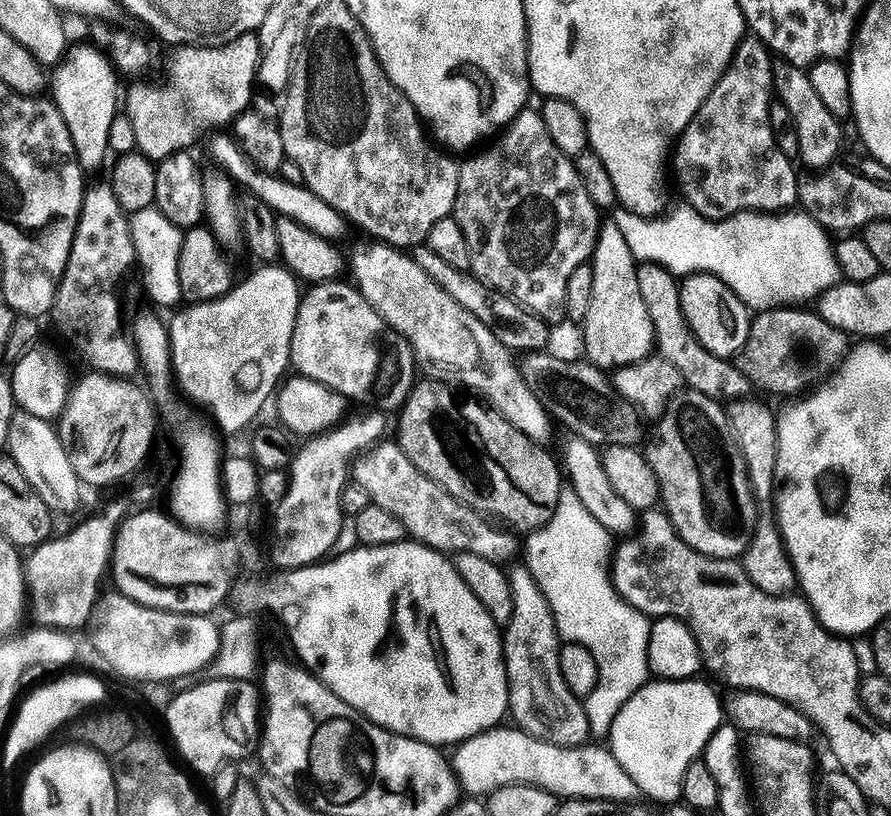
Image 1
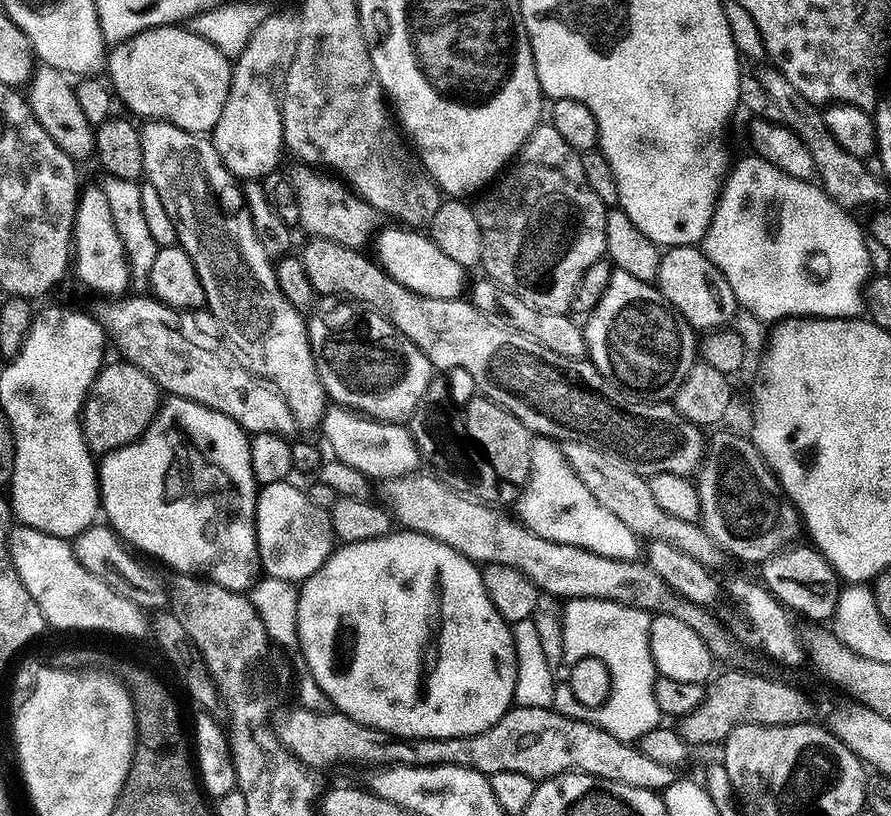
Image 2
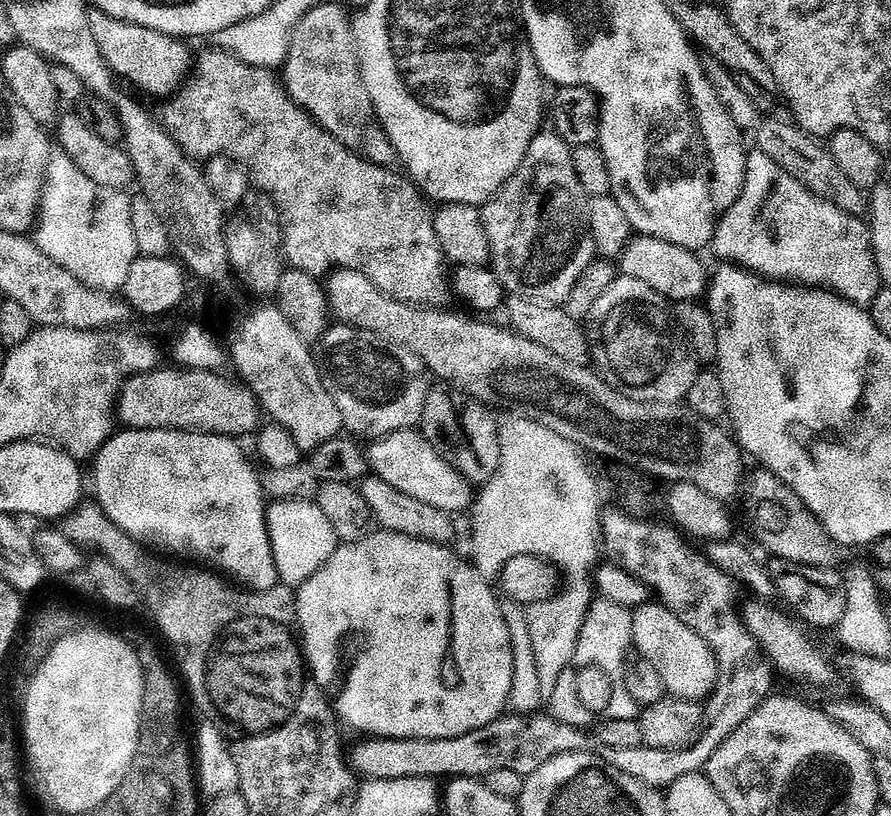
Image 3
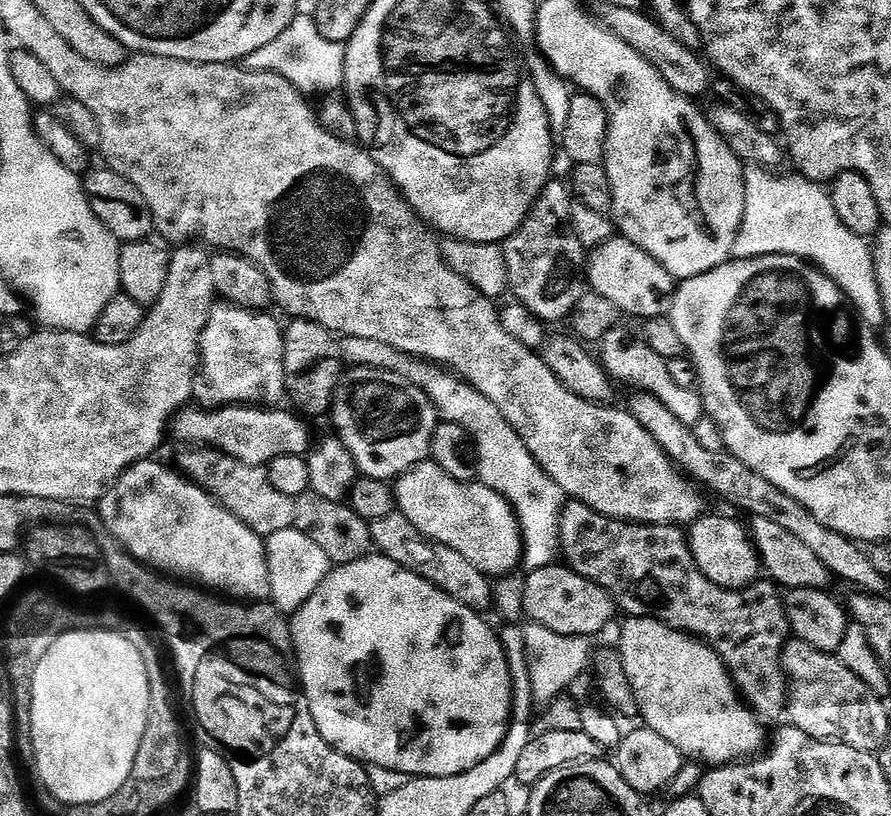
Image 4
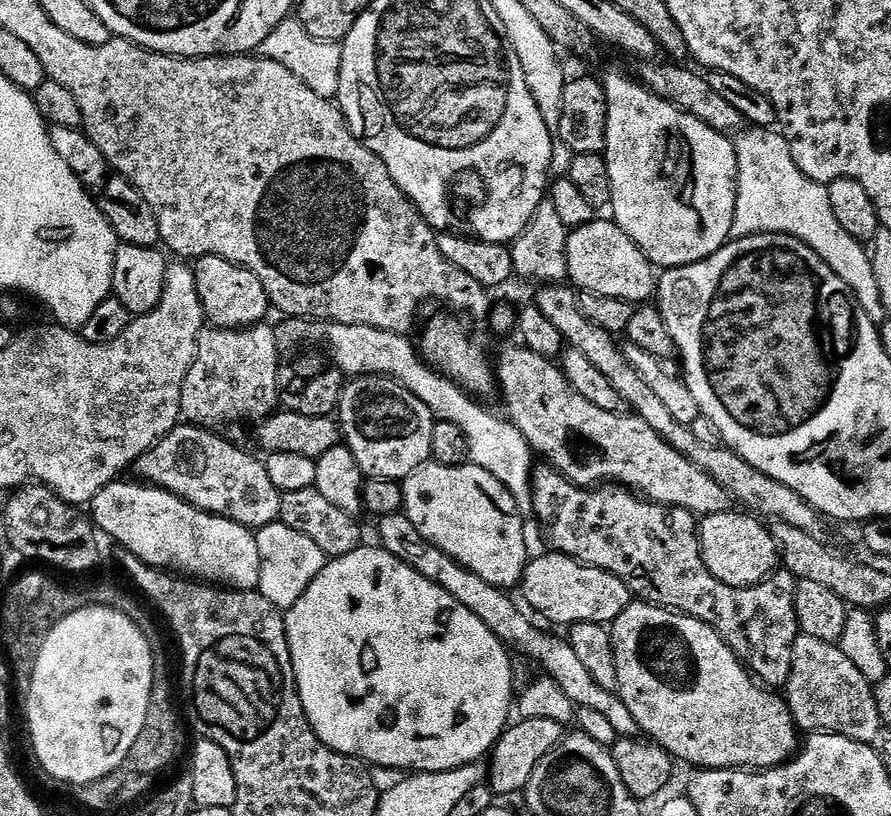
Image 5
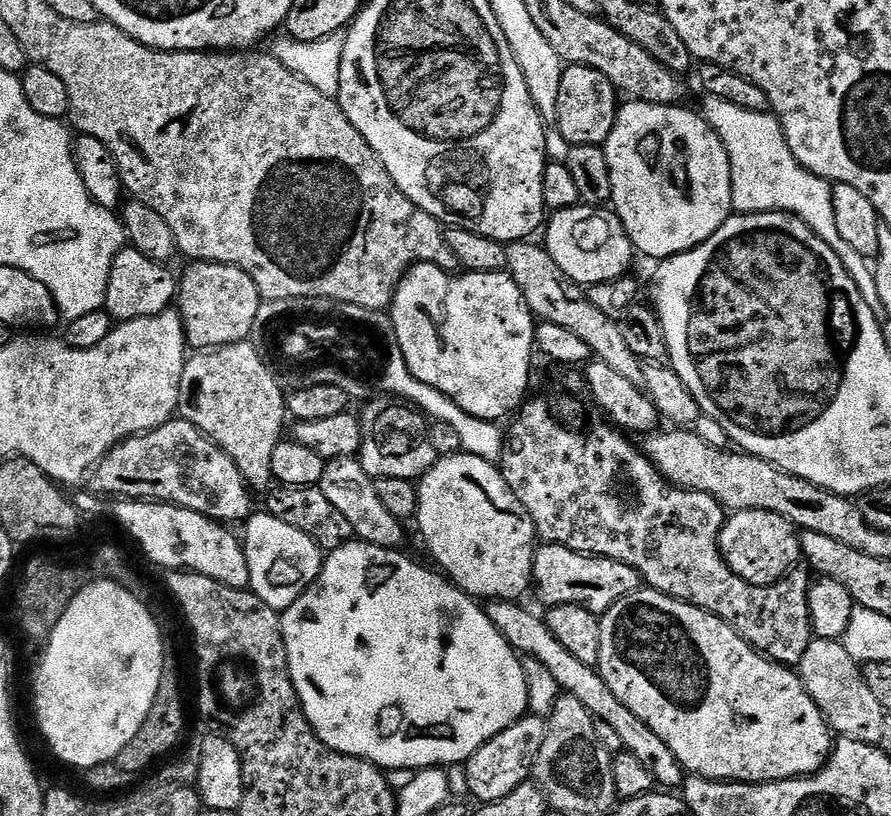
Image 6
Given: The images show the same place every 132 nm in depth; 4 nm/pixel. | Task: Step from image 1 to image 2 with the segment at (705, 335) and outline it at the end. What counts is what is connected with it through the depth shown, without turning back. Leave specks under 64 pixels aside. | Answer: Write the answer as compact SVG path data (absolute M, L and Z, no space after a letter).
M699 247L667 249L660 258L657 281L659 295L661 292L665 296L663 299L674 309L675 315L690 327L701 328L701 333L711 334L731 325L728 323L738 313L736 295L730 282L726 282L718 266L714 266L711 258Z

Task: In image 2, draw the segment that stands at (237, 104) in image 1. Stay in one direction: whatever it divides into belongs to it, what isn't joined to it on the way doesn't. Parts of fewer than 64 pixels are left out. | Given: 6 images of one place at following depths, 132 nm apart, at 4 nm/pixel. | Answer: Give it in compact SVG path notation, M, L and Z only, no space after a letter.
M168 25L137 33L133 39L117 45L106 62L111 87L123 104L146 122L167 122L196 135L207 135L217 126L232 86L233 63L212 43L191 29Z

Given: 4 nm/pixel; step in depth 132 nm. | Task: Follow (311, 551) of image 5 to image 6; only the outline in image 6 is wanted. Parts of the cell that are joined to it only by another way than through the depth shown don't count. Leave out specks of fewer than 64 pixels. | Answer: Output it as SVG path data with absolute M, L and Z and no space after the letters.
M266 510L252 513L244 524L242 543L251 578L249 587L272 609L283 612L320 576L323 549L300 530L274 518Z

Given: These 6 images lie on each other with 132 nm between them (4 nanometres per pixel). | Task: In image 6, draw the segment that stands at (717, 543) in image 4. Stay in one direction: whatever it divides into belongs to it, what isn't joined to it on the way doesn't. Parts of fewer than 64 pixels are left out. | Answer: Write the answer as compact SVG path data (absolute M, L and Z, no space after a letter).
M735 511L727 517L723 530L720 531L720 552L725 562L740 578L751 585L768 587L783 579L798 560L801 561L801 537L788 519L772 511Z

